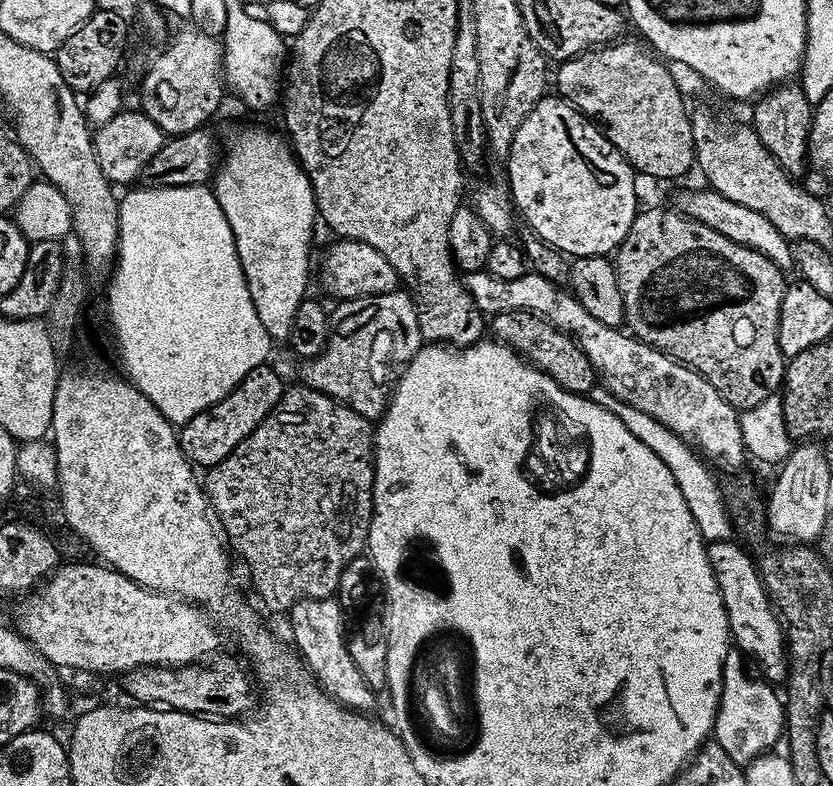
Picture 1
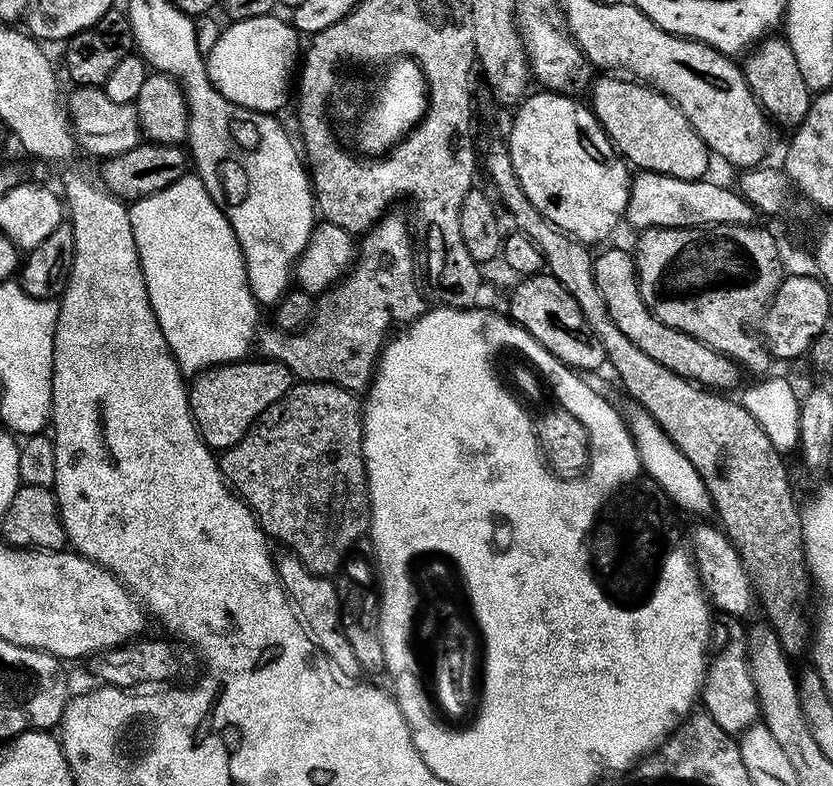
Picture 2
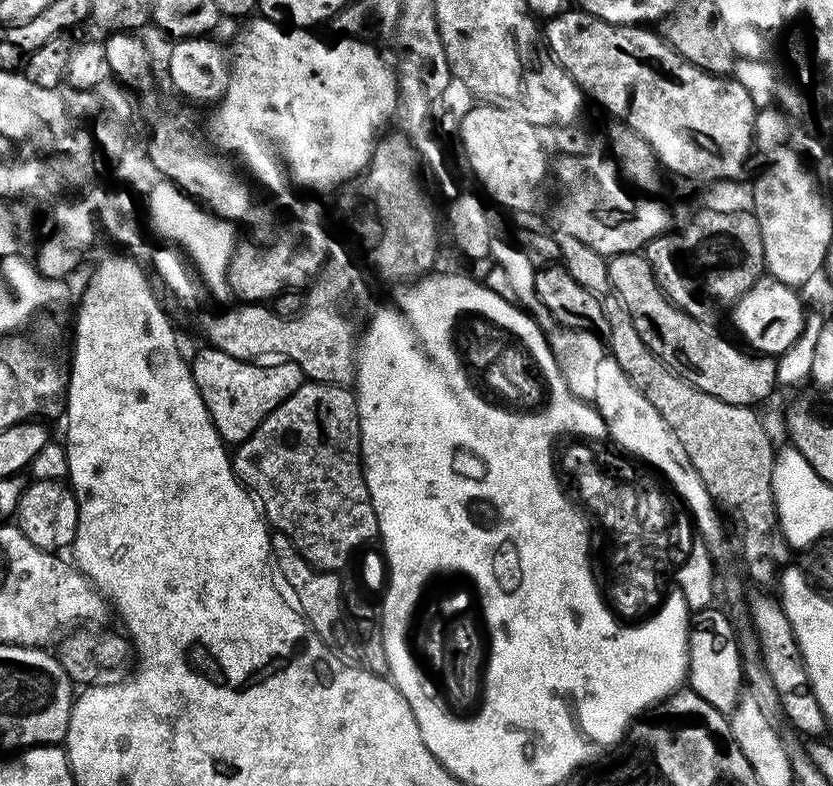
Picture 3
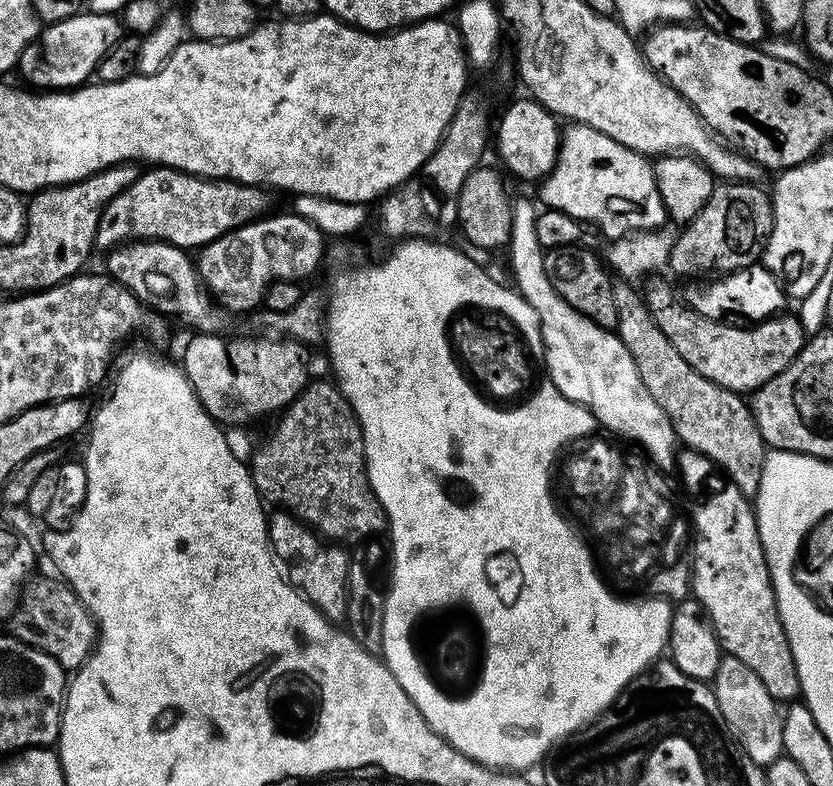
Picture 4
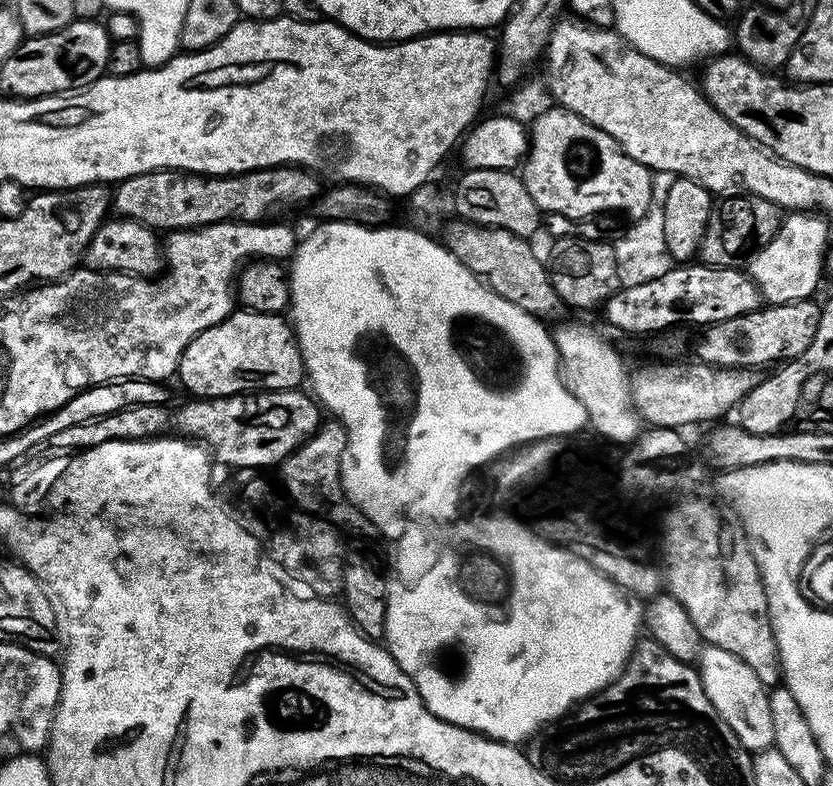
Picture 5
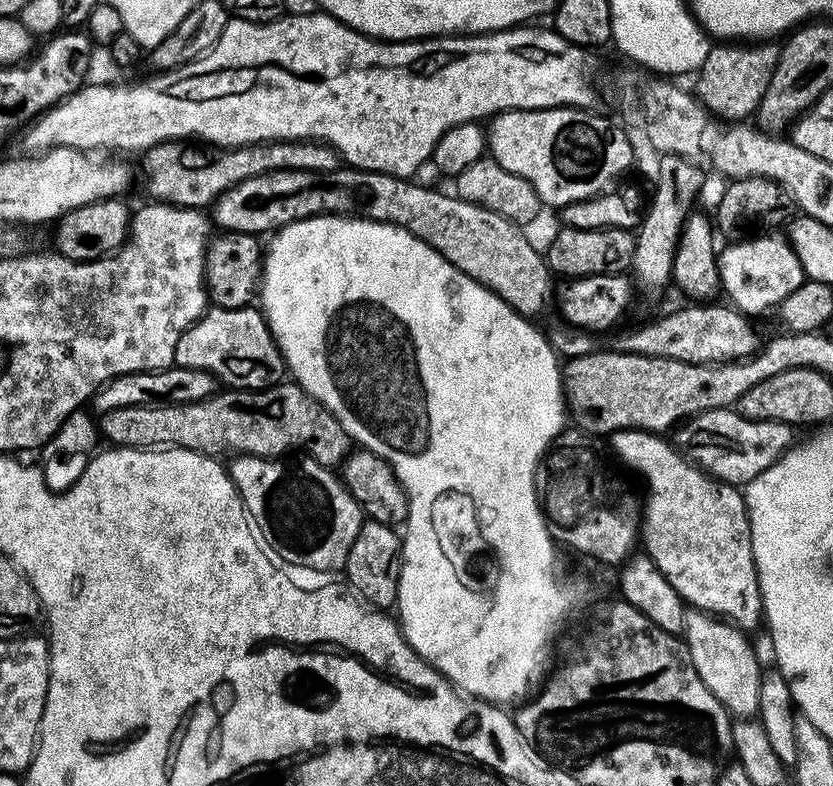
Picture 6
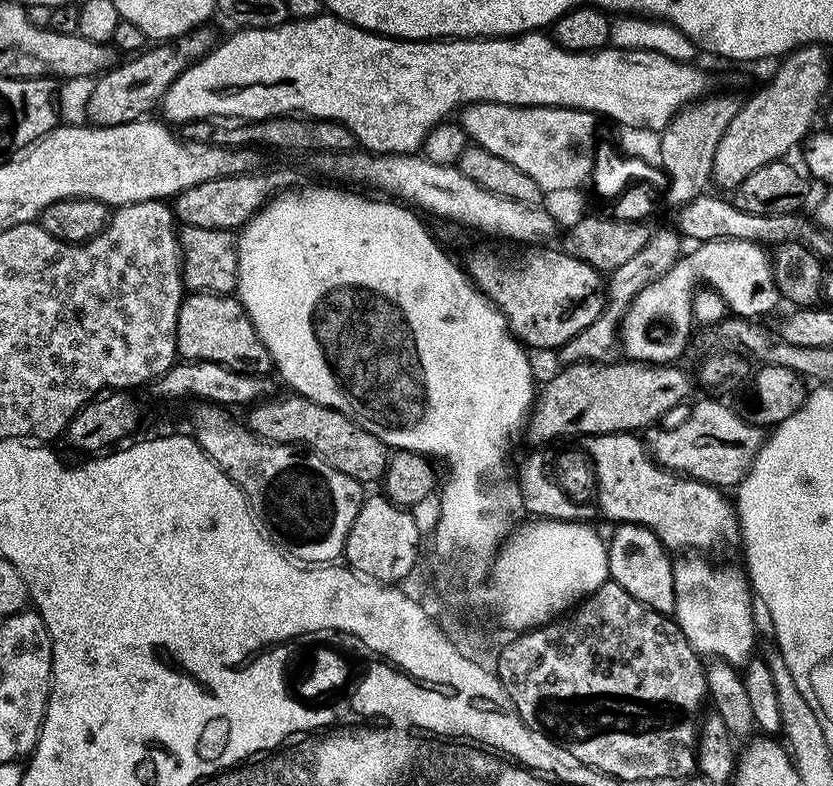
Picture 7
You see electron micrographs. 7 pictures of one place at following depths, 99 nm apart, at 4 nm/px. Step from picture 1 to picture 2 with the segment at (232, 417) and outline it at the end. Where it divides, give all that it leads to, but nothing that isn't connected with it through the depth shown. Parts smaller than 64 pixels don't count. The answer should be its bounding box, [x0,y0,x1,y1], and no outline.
[188,358,294,450]

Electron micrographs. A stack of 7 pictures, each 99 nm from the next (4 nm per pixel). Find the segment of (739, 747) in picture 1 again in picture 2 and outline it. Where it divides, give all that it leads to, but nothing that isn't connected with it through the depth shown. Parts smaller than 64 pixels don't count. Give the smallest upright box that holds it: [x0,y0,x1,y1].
[702,627,760,734]

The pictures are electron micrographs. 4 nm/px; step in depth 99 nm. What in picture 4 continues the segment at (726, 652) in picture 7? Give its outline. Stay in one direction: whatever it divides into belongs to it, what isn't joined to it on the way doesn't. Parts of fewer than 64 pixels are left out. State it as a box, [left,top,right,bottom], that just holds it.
[714,655,784,766]

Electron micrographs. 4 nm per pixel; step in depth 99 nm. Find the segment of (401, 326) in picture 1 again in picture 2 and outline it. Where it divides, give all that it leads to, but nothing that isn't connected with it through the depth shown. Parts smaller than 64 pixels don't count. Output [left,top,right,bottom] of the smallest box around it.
[254,214,426,394]

